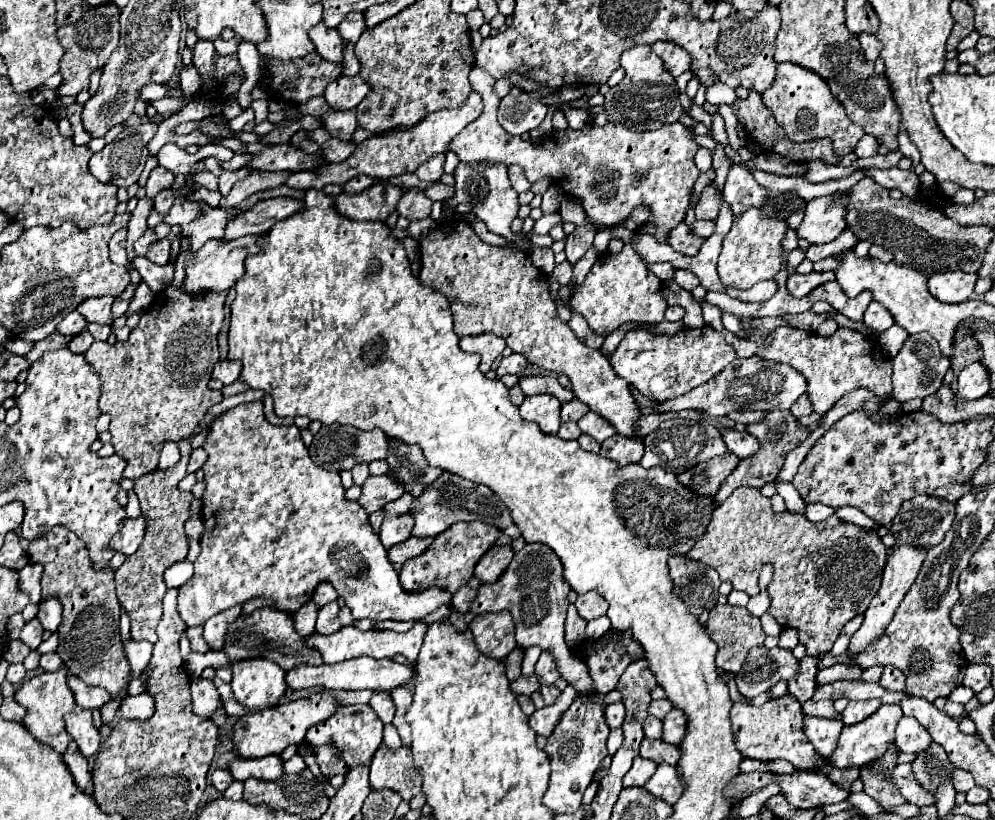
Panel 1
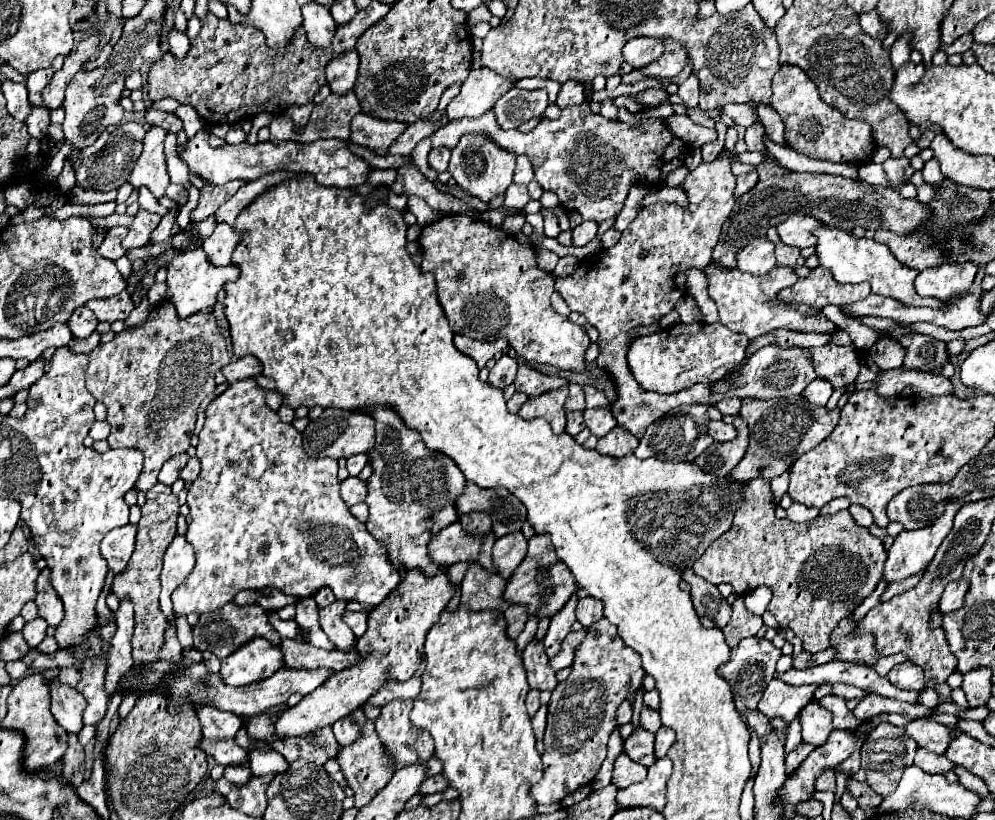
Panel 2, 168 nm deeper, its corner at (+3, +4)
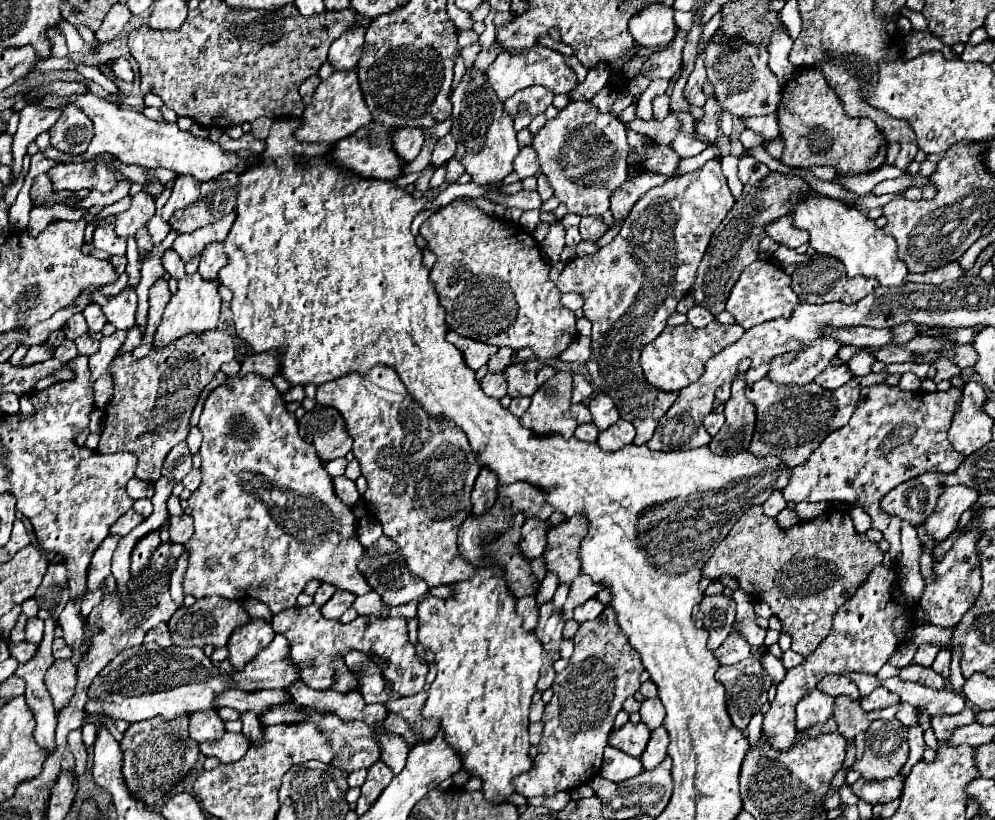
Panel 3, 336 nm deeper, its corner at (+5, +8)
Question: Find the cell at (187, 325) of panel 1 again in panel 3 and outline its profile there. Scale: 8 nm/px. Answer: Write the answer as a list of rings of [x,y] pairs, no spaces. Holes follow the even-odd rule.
[[[215,329],[215,331],[207,331],[207,335],[203,335],[203,337],[205,339],[199,339],[199,335],[185,335],[183,339],[169,343],[165,349],[155,351],[155,347],[153,347],[145,359],[135,359],[133,353],[125,353],[125,355],[117,355],[111,361],[109,367],[113,369],[113,375],[115,375],[113,377],[115,393],[113,393],[113,399],[109,401],[109,405],[105,407],[105,429],[101,433],[97,453],[109,455],[109,453],[117,453],[117,451],[129,451],[139,461],[137,469],[135,469],[137,479],[155,483],[161,477],[163,459],[167,457],[171,447],[175,447],[175,443],[183,441],[189,435],[189,417],[193,413],[193,407],[195,407],[203,387],[213,379],[213,375],[219,371],[219,367],[223,363],[229,363],[235,355],[235,343],[227,333],[221,333],[219,329]]]

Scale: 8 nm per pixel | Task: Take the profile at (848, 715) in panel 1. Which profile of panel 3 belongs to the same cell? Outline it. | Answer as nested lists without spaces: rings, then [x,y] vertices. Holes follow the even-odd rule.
[[[877,687],[871,695],[861,697],[859,703],[861,703],[861,707],[863,707],[865,711],[875,711],[875,709],[885,709],[885,707],[889,707],[889,705],[893,705],[893,703],[897,705],[897,703],[899,703],[899,695],[897,695],[897,693],[891,693],[891,691],[885,689],[885,687]]]

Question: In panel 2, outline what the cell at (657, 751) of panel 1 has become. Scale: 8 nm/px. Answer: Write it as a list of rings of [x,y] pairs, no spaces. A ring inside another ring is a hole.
[[[639,727],[639,729],[635,729],[635,731],[631,733],[631,737],[625,741],[625,753],[627,753],[633,761],[649,767],[649,765],[653,765],[653,763],[657,761],[653,745],[655,745],[655,735],[649,733],[647,729]]]

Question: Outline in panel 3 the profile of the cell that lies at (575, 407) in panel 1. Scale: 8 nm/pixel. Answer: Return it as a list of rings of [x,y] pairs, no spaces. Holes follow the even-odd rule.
[[[579,373],[573,375],[573,403],[581,403],[593,393],[593,385]]]

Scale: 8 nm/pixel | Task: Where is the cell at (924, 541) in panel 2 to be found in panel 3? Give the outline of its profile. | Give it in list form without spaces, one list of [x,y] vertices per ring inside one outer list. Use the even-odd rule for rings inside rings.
[[[955,485],[955,487],[947,487],[943,491],[943,495],[939,497],[937,509],[933,511],[933,515],[923,523],[925,529],[937,539],[943,541],[947,539],[957,523],[963,511],[967,511],[971,505],[975,505],[979,493],[967,485]]]

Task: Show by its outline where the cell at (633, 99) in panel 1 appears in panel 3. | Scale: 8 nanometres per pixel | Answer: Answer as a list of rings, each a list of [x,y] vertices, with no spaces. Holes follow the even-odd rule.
[[[647,3],[637,15],[631,17],[629,31],[637,47],[669,43],[675,35],[673,7],[663,3]]]

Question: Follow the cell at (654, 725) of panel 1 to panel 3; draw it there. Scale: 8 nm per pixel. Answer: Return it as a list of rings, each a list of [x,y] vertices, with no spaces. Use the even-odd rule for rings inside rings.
[[[655,697],[655,699],[645,699],[641,705],[641,721],[653,731],[657,727],[661,727],[663,719],[665,719],[665,707],[663,703]]]

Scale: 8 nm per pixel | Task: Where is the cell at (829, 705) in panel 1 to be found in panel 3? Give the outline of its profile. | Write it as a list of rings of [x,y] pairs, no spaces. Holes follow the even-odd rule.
[[[837,697],[835,699],[835,709],[833,709],[833,715],[837,719],[837,725],[839,725],[839,733],[845,737],[845,739],[853,739],[857,733],[861,731],[867,731],[869,725],[875,721],[875,719],[893,719],[895,713],[897,713],[899,705],[895,707],[887,707],[887,709],[881,709],[881,711],[863,711],[859,701],[853,701],[853,699],[847,699],[847,697]]]

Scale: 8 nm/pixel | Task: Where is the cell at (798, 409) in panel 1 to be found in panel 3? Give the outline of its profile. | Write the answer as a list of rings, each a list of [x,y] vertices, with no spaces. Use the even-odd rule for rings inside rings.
[[[843,363],[843,365],[829,365],[823,371],[823,375],[819,375],[815,379],[815,383],[819,383],[823,389],[831,389],[833,391],[833,389],[845,385],[851,377],[853,377],[853,373],[851,373],[851,369],[849,369],[847,363]]]

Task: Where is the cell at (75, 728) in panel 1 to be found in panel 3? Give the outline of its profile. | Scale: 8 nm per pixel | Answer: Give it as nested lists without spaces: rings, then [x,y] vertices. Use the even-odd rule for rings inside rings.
[[[55,661],[47,673],[45,673],[45,685],[53,697],[53,705],[57,711],[69,705],[73,697],[73,689],[77,683],[77,669],[75,665],[67,661]]]

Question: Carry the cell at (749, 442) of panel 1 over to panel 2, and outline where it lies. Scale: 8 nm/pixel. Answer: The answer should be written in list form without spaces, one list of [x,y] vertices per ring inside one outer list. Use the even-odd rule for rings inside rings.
[[[711,421],[707,431],[715,441],[733,441],[737,437],[737,429],[723,421]]]

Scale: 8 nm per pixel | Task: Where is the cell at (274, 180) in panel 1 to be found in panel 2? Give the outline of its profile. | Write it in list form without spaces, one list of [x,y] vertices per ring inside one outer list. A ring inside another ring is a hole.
[[[234,180],[222,186],[207,185],[207,187],[203,187],[201,197],[199,197],[199,205],[191,213],[191,219],[197,219],[197,223],[199,223],[199,221],[207,219],[209,215],[213,215],[217,211],[217,207],[221,207],[227,202],[233,196],[233,193],[241,187],[242,183],[243,181]],[[230,191],[233,193],[230,194]]]

